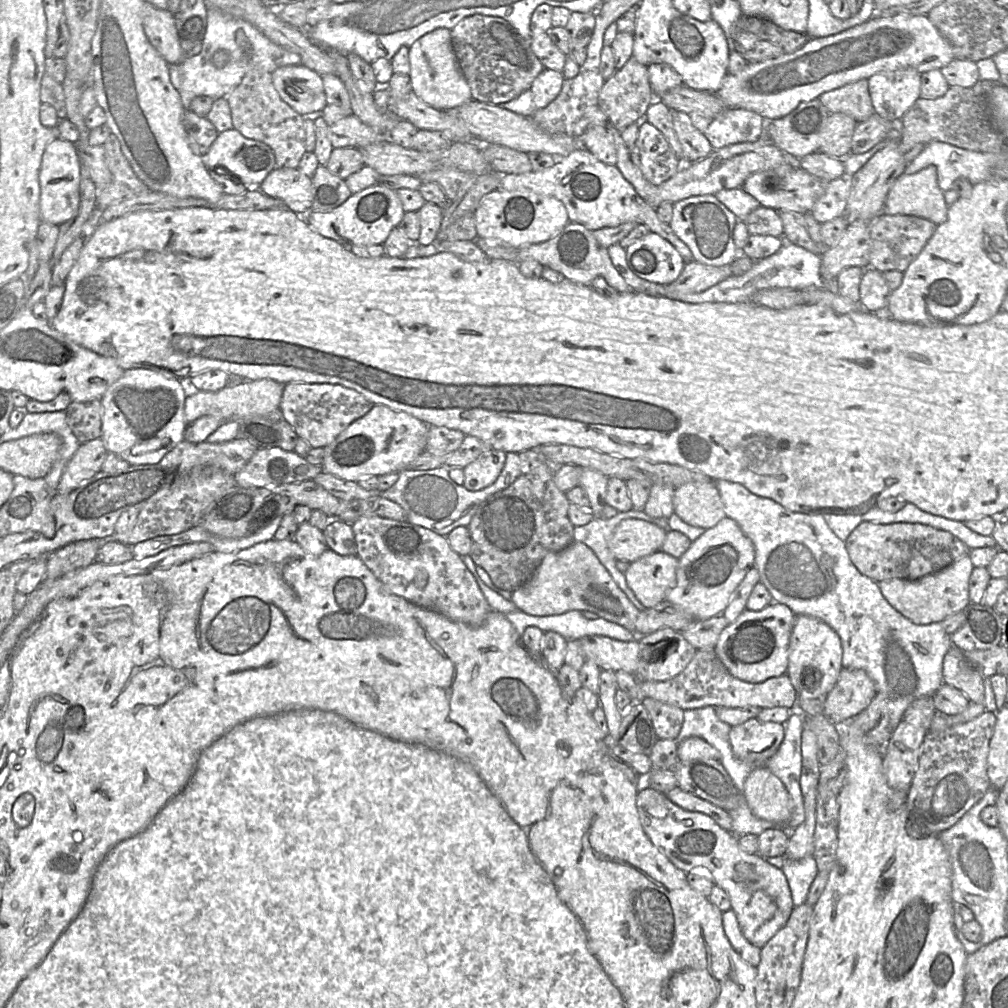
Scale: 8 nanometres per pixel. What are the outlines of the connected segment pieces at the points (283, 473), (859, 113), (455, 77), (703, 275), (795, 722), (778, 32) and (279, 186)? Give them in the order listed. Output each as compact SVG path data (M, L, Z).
M280 447L257 449L247 464L234 474L235 481L240 487L276 487L313 480L323 469L320 465L309 463L305 457L294 450L287 451Z
M861 79L823 93L819 100L831 114L838 112L846 114L857 123L867 120L875 113L868 79Z
M437 28L420 37L409 47L412 92L433 109L445 111L472 100L470 87L463 76L451 41L451 30Z
M691 261L689 263L686 263L682 273L680 276L673 281L670 284L665 284L665 293L664 295L660 296L666 296L666 297L678 297L678 293L685 293L685 294L690 294L690 293L698 293L707 290L708 288L716 285L717 283L727 279L732 275L731 273L731 267L730 265L724 265L724 266L713 266L713 265L707 265L703 264L697 261Z
M791 710L785 723L785 736L778 751L765 763L775 776L785 785L793 801L793 813L786 824L790 832L797 828L805 818L804 801L800 779L802 771L802 731L806 716L798 710Z
M743 14L733 24L731 35L736 51L748 63L791 54L809 40L806 33L785 30L768 19Z
M275 168L259 186L255 187L269 197L281 200L285 208L295 214L311 208L313 201L311 178L298 168Z

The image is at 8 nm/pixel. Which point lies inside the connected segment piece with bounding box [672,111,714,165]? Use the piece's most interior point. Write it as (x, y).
(696, 146)

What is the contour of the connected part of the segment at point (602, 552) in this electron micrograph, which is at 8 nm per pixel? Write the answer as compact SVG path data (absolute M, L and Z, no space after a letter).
M632 508L628 512L619 512L610 519L594 517L592 521L583 526L575 526L574 541L584 543L598 557L599 561L609 572L617 586L625 593L629 601L639 610L646 609L629 588L624 573L616 567L616 559L610 551L609 543L615 527L626 519L639 519L649 522L649 516L643 510Z

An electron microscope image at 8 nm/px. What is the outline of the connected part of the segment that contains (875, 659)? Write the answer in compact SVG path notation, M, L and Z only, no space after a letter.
M726 480L714 482L726 516L739 525L754 545L754 567L773 602L788 606L796 616L817 618L839 635L842 667L864 670L874 682L877 693L887 696L889 721L891 728L895 729L913 701L933 696L944 683L942 665L952 646L951 636L945 632L941 622L916 625L895 610L883 597L878 583L861 574L854 566L845 547L846 539L864 521L928 525L951 533L970 550L994 547L994 538L972 531L963 522L924 512L912 503L906 503L895 513L876 507L862 515L810 515L791 512L772 499L751 493L738 483Z

